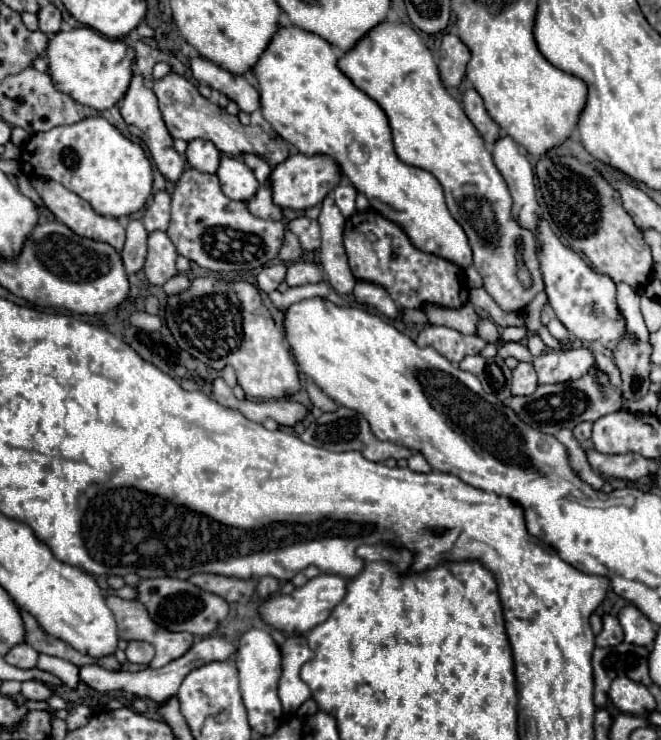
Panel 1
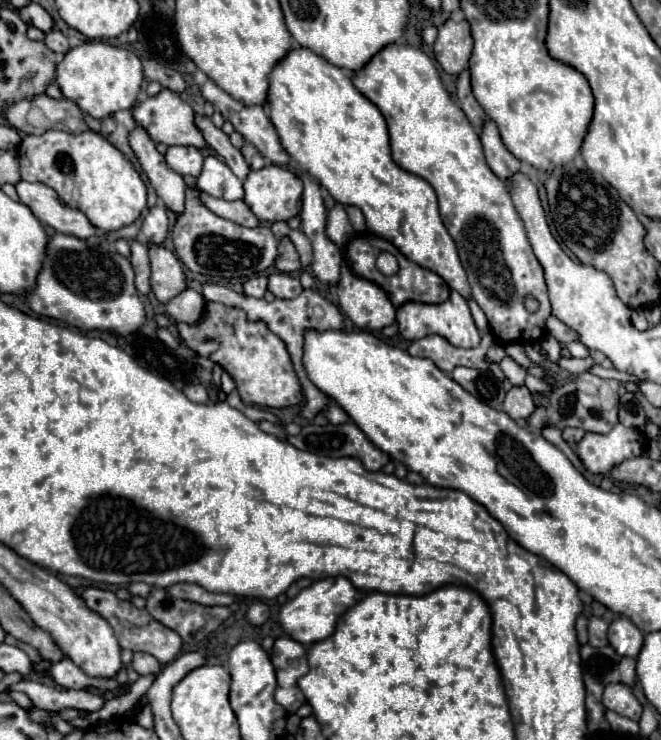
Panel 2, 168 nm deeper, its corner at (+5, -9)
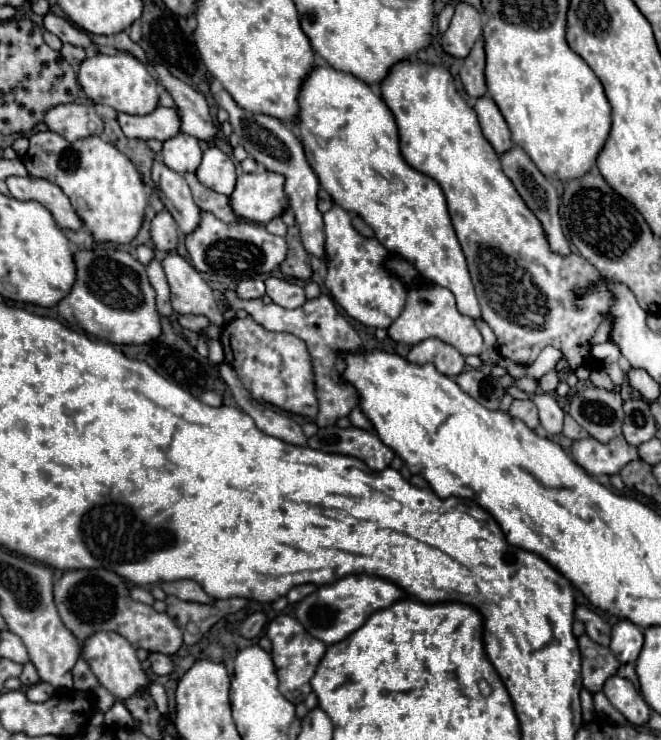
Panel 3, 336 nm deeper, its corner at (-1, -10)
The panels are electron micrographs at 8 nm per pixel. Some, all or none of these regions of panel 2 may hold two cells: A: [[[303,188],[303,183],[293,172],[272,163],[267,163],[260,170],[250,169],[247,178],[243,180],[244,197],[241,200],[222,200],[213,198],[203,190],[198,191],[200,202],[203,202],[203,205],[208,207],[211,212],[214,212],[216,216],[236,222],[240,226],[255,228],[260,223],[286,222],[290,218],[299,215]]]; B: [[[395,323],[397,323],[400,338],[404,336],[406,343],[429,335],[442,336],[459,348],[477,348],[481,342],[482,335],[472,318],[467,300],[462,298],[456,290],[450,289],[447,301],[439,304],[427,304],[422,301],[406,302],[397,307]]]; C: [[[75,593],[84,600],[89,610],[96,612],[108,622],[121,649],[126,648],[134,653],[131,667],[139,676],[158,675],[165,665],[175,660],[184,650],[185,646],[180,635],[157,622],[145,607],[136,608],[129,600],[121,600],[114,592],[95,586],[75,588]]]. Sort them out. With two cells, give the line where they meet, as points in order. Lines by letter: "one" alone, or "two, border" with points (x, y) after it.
A: two, border (241, 199), (250, 211), (260, 222)
B: one
C: two, border (134, 653), (136, 651), (150, 653), (163, 666)

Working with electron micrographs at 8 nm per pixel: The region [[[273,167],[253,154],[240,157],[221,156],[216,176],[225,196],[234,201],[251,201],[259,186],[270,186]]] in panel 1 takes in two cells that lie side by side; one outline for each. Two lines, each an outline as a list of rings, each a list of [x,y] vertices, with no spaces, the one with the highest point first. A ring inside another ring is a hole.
[[[245,154],[242,158],[247,167],[254,172],[260,186],[270,186],[270,173],[273,172],[274,168],[261,157],[257,157],[257,155]]]
[[[221,156],[221,164],[216,172],[225,196],[234,201],[251,201],[259,190],[260,183],[243,158]]]

